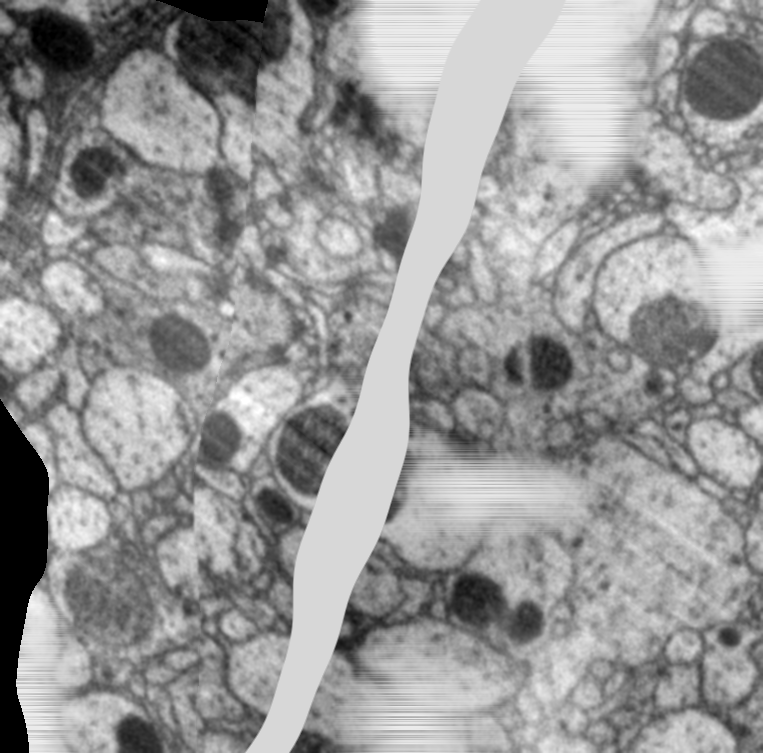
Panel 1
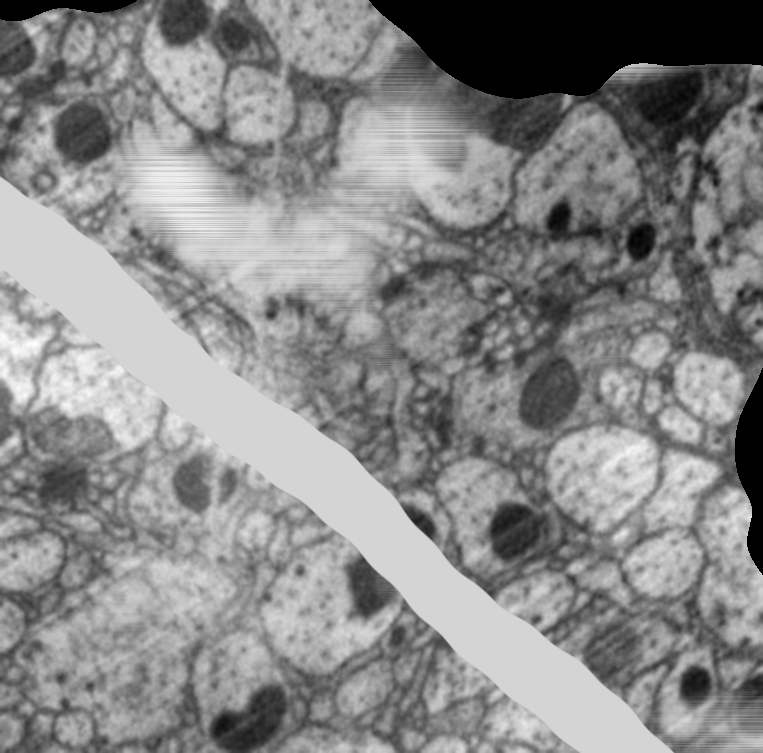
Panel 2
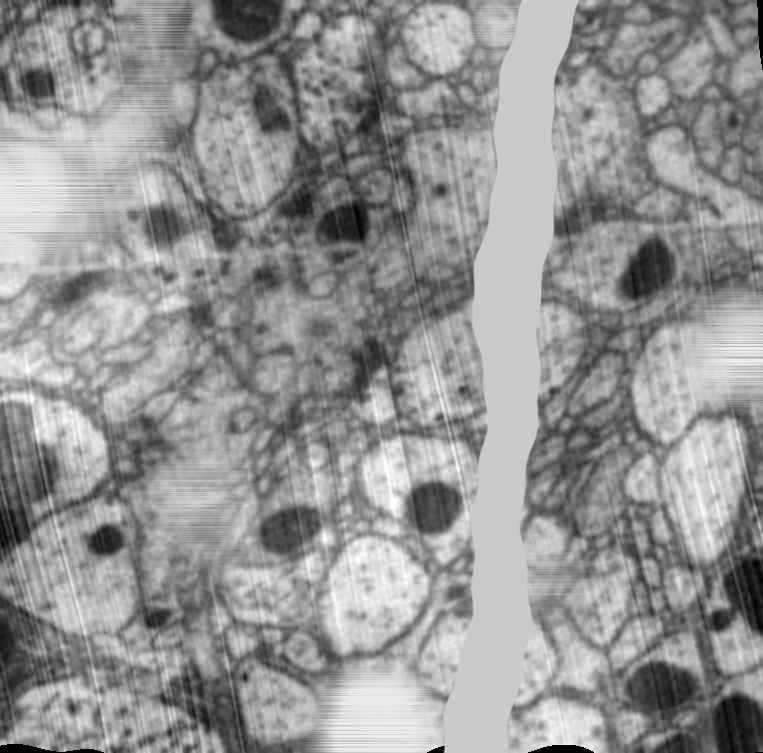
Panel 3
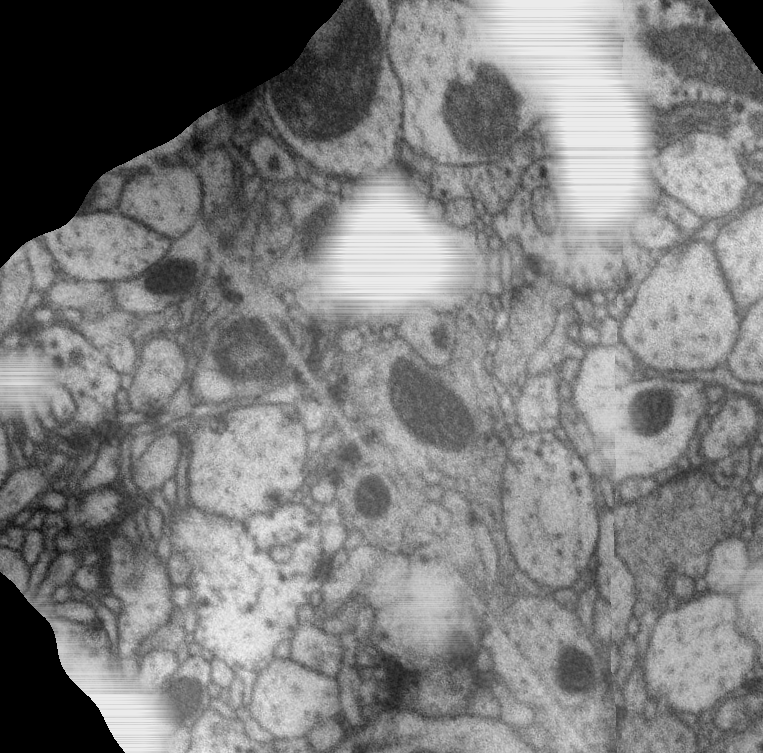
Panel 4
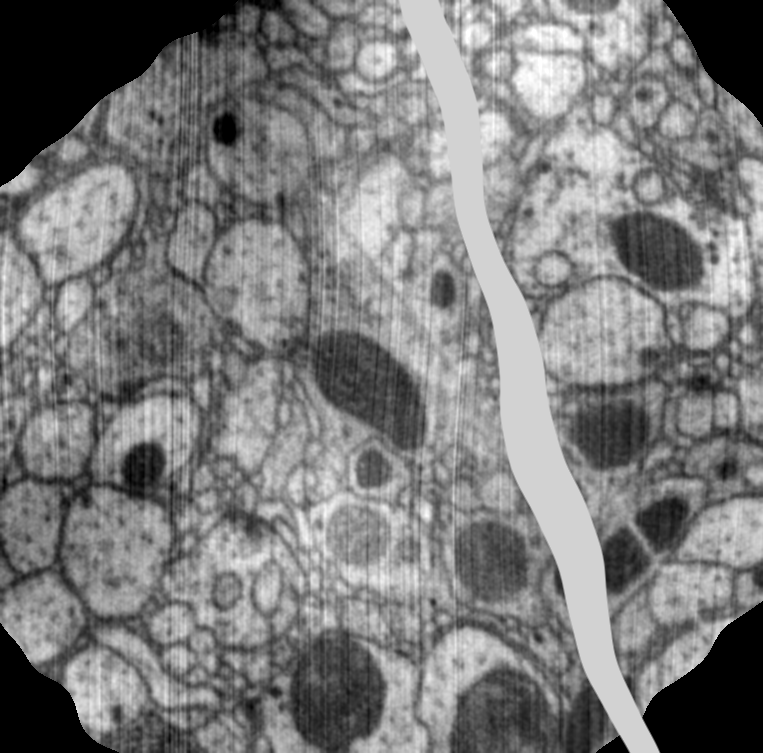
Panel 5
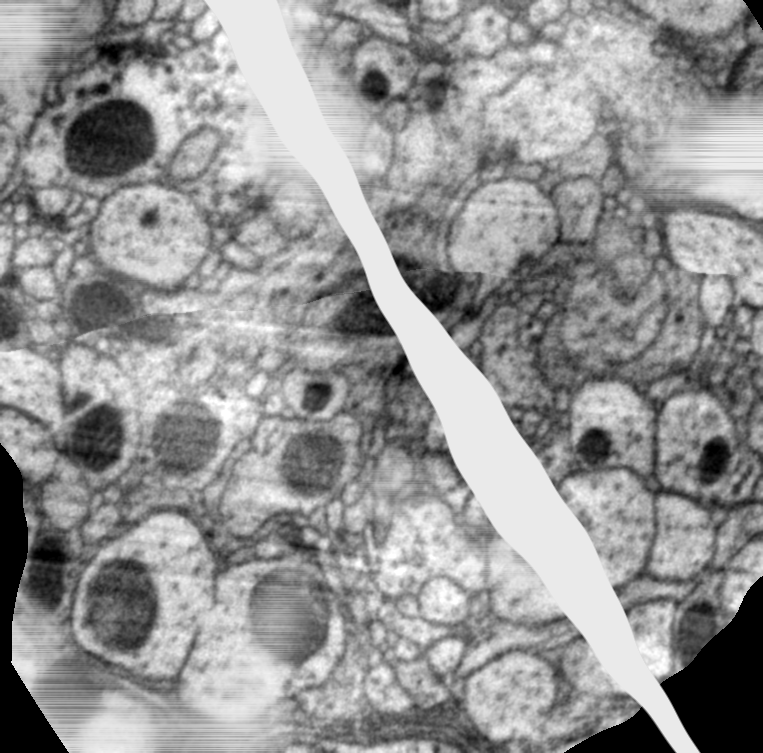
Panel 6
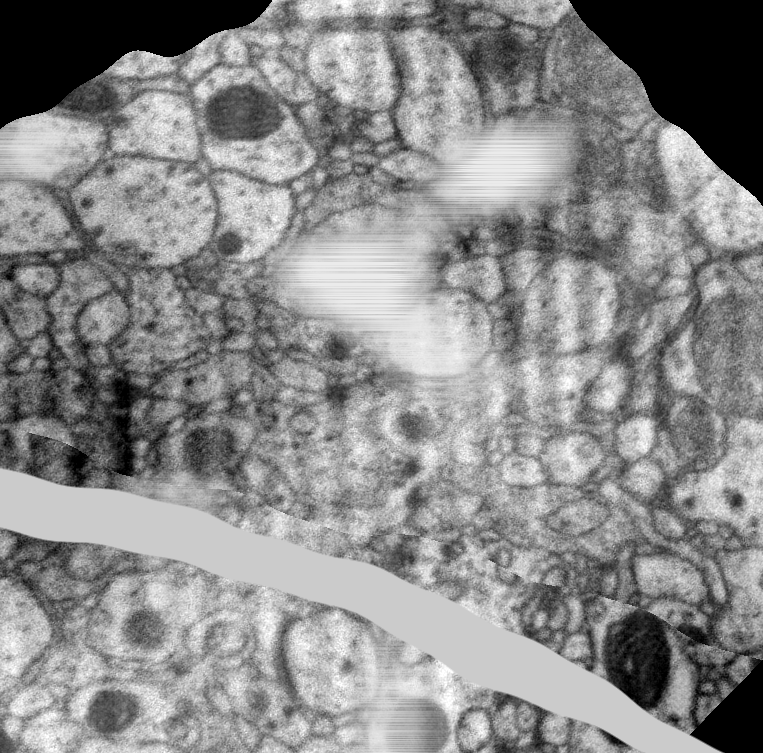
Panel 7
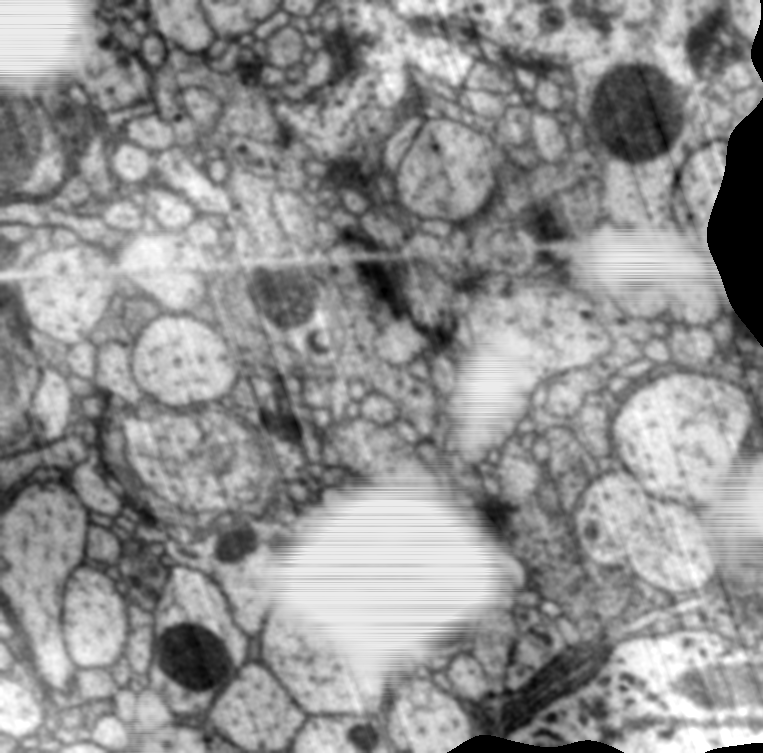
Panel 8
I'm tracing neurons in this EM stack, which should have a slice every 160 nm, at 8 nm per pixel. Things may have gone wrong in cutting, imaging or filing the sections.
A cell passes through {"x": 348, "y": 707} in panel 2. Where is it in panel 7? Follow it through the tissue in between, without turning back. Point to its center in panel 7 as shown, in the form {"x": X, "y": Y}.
{"x": 480, "y": 274}

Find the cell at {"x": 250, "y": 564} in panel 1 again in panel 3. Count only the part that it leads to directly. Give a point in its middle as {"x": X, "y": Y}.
{"x": 544, "y": 544}

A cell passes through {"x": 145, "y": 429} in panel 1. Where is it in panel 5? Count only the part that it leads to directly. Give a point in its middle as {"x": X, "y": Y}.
{"x": 113, "y": 547}

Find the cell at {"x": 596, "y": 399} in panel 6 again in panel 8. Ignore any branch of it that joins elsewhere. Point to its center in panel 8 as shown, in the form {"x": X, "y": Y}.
{"x": 252, "y": 560}

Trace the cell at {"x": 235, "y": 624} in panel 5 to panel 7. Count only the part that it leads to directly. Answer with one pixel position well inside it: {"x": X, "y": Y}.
{"x": 163, "y": 327}

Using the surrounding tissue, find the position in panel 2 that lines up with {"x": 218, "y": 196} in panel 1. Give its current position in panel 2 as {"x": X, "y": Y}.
{"x": 523, "y": 243}

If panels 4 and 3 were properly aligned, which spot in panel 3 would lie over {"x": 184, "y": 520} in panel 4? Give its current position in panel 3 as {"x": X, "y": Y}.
{"x": 234, "y": 66}

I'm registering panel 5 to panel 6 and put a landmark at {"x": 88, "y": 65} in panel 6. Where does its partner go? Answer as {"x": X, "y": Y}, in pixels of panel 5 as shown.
{"x": 710, "y": 192}

